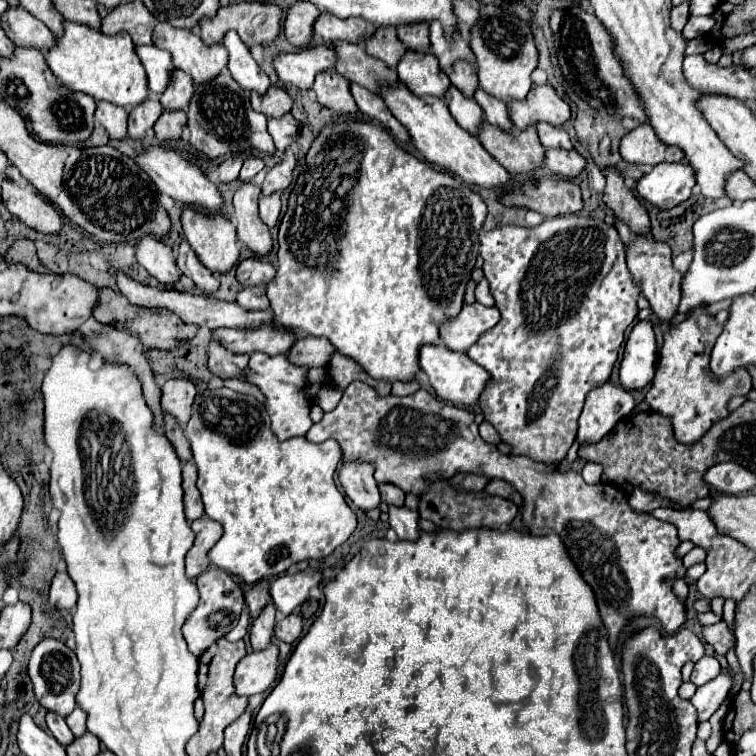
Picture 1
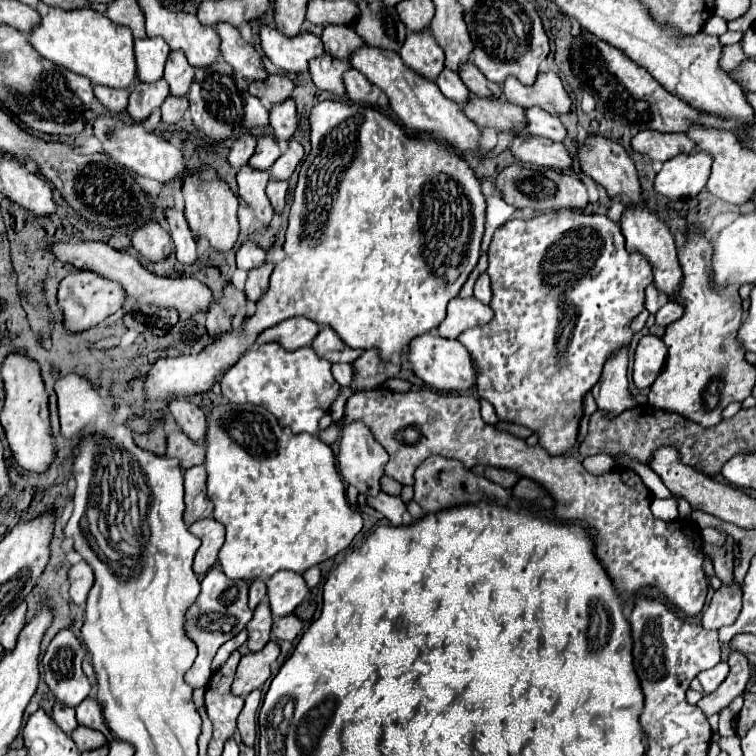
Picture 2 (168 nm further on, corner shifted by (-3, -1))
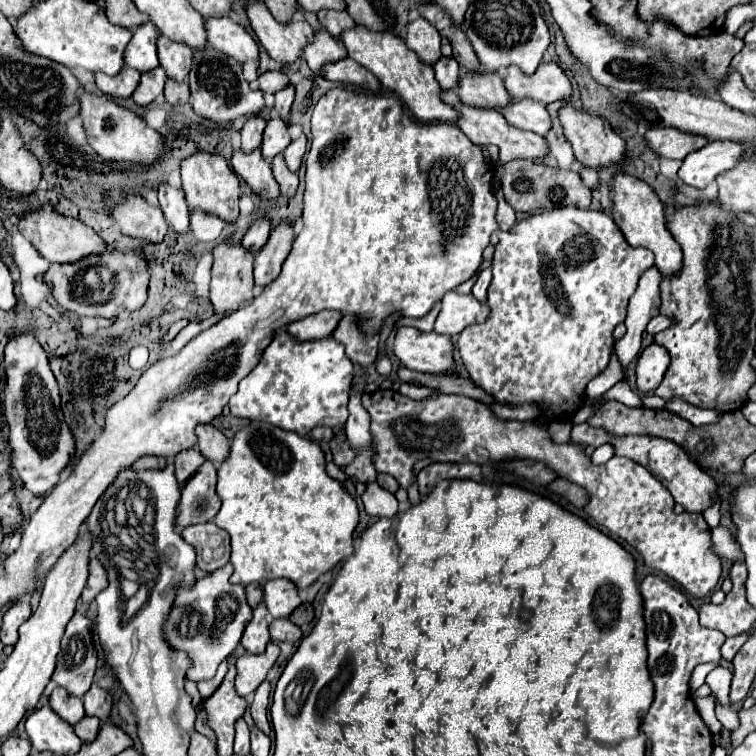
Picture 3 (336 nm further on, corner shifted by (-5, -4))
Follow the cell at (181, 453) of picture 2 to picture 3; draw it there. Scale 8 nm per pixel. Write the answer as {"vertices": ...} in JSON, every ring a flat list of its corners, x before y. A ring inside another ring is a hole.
{"vertices":[[194,447,192,449,186,449,184,453,178,453,174,457,174,467,176,467,176,479,178,479,178,483,180,485,186,483,186,479,190,479,204,461,206,459]]}

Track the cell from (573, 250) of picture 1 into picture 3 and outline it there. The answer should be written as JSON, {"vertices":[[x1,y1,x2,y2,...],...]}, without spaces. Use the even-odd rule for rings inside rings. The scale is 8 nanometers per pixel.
{"vertices":[[560,207,530,215,508,231,500,231,488,289,490,317,486,323,466,327,456,343,470,379,502,405,534,403,542,411,548,409,554,421,572,421,584,403,588,381,608,367,614,345,612,331,626,319,626,307,640,273,652,265,654,253,630,247,604,211]]}

